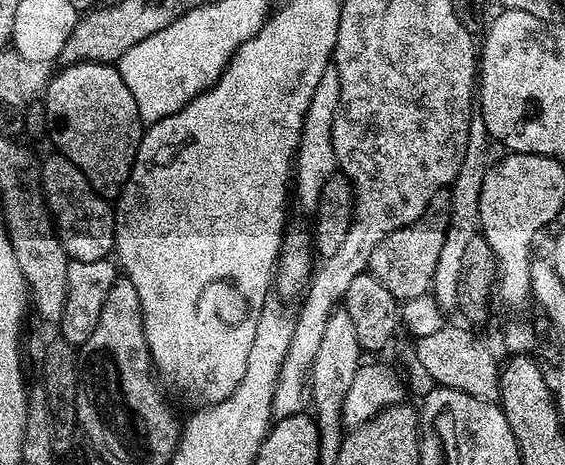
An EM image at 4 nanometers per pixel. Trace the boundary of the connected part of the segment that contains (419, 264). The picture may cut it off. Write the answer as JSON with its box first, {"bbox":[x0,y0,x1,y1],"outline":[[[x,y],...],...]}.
{"bbox":[369,193,450,301],"outline":[[[444,193],[444,209],[442,207],[436,209],[436,225],[416,225],[416,221],[412,221],[412,225],[396,229],[396,233],[388,233],[388,237],[384,237],[384,241],[380,241],[376,249],[372,249],[369,274],[374,275],[376,281],[380,281],[380,285],[384,285],[384,289],[388,289],[388,293],[392,293],[392,297],[396,297],[399,301],[427,294],[434,280],[436,265],[440,261],[440,249],[444,249],[444,237],[448,233],[449,224],[450,197]]]}

